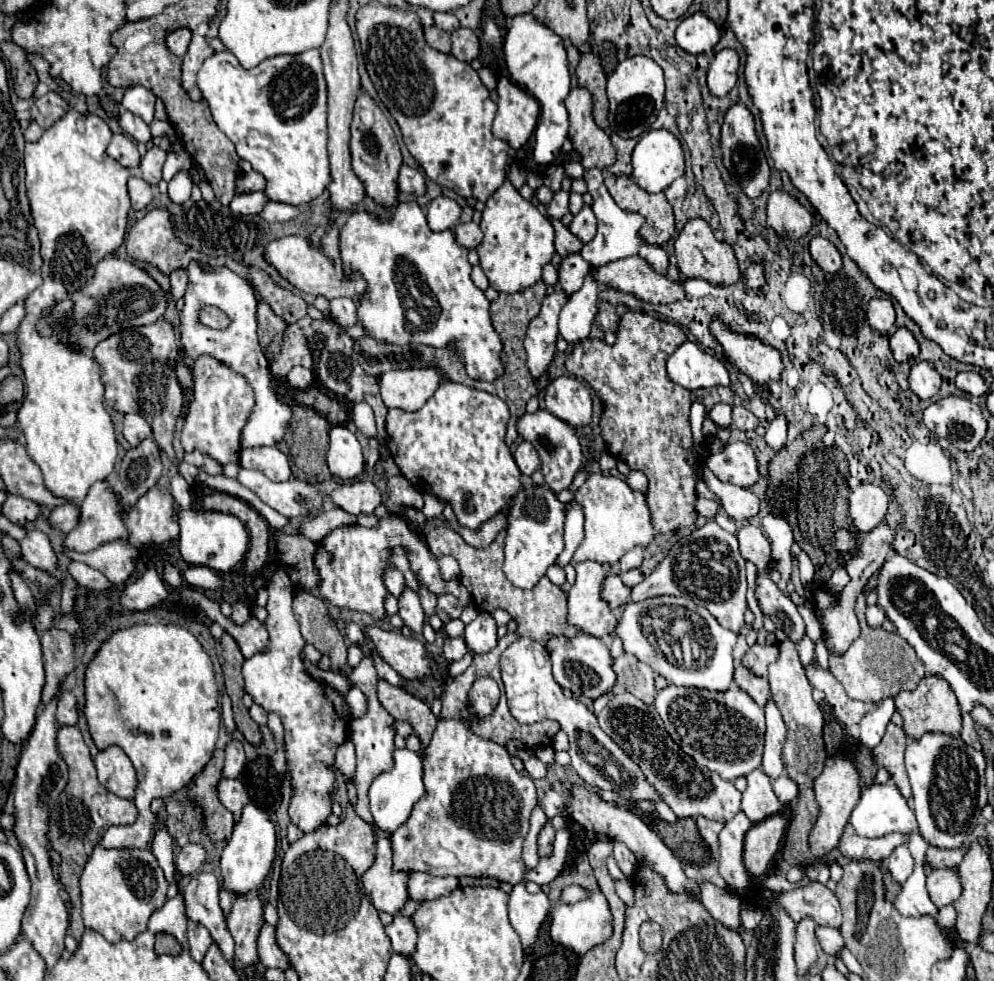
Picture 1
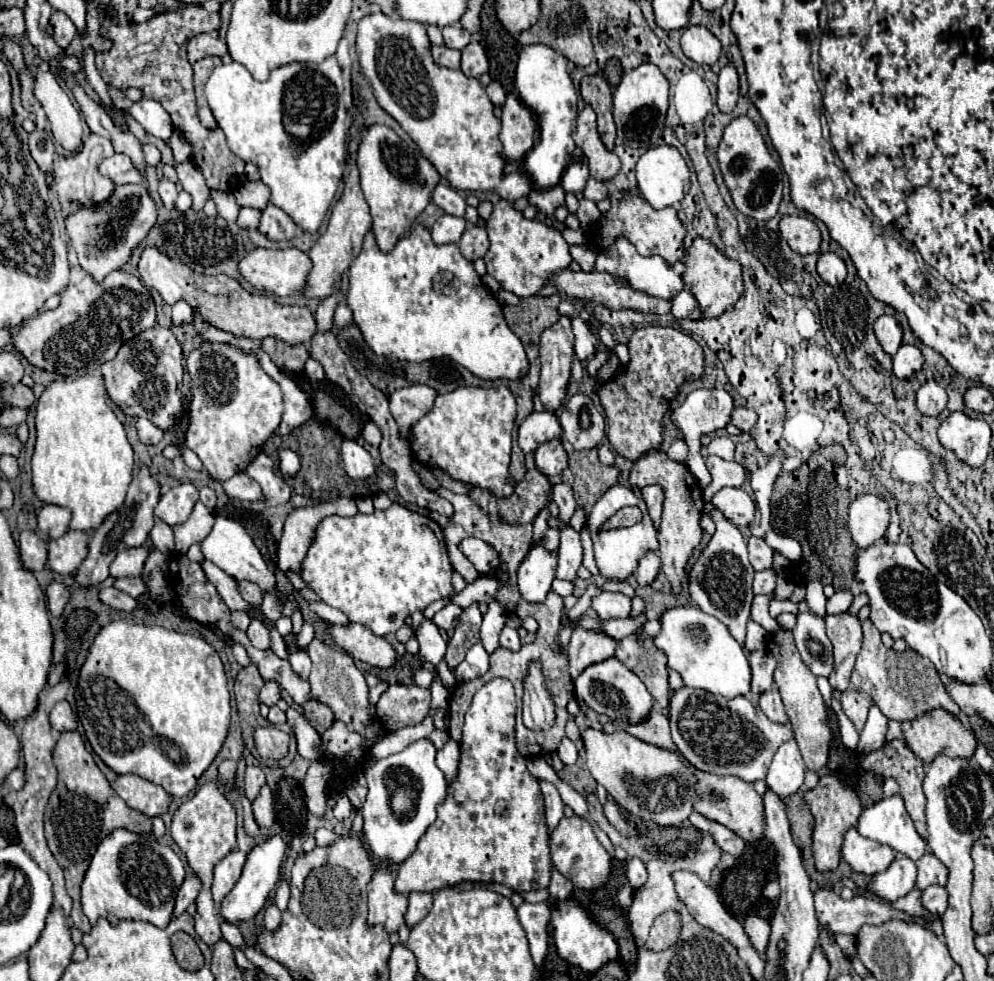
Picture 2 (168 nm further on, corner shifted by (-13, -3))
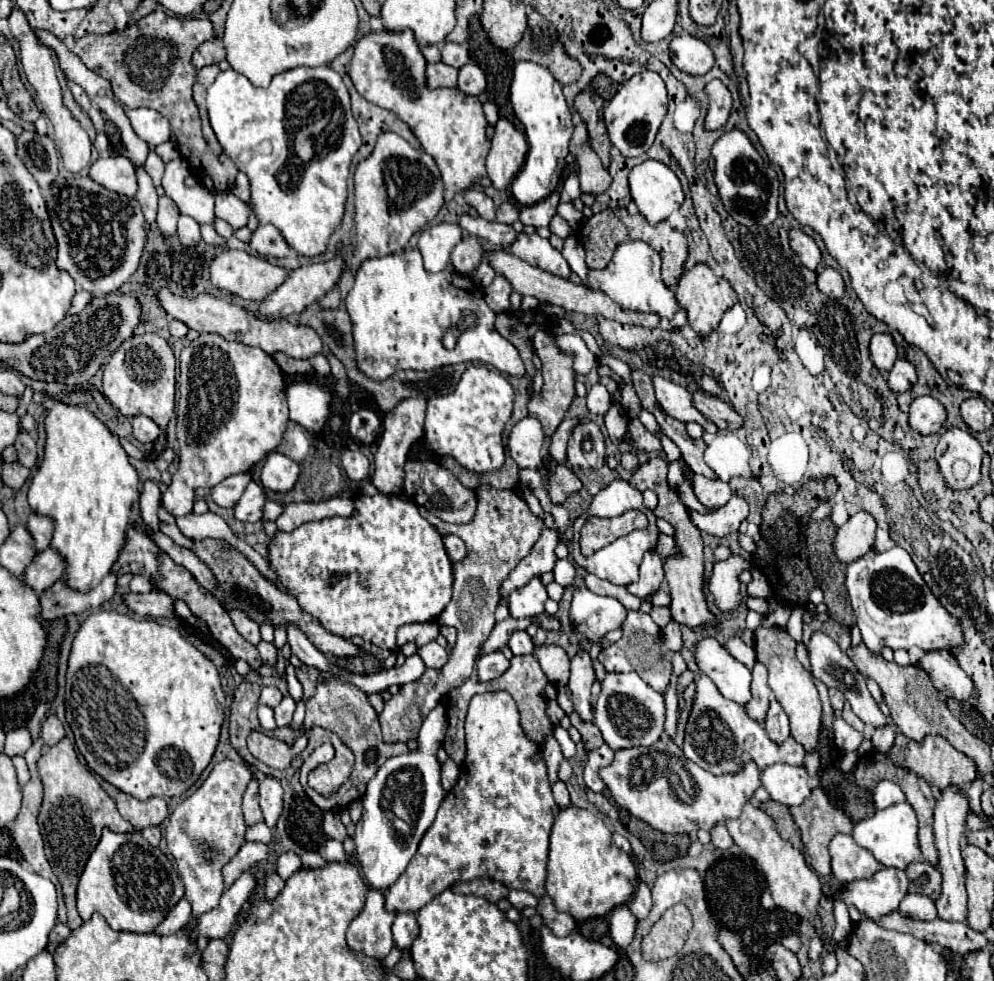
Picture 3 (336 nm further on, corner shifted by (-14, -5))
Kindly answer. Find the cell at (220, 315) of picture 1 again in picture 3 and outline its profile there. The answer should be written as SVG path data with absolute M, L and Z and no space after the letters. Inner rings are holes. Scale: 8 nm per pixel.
M163 287L163 291L159 291L159 295L157 295L157 301L171 317L183 321L189 329L195 329L199 333L217 333L227 341L255 345L255 347L261 347L269 355L283 351L295 359L311 359L313 355L317 355L321 351L321 339L315 331L311 331L311 327L303 327L297 321L289 321L289 319L273 319L273 321L259 319L255 313L247 311L245 307L241 307L237 303L229 303L229 301L209 295L209 293L199 293L197 297L187 299L187 297L175 295L173 291L167 291L167 287Z

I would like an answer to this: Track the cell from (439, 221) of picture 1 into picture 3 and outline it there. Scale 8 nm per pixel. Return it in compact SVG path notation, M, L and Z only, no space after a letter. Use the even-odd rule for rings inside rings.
M439 223L429 227L419 237L419 251L427 271L443 271L449 263L453 247L463 239L463 231L457 223Z

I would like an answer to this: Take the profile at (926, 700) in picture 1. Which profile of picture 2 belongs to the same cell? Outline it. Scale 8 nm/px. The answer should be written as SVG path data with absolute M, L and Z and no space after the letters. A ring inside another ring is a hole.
M934 709L914 721L906 721L902 723L902 733L904 733L904 741L906 745L912 749L912 753L922 759L924 763L932 763L936 755L946 755L946 757L962 757L962 759L970 759L976 751L976 739L972 735L972 731L966 727L966 723L962 723L956 717L950 717L950 713L942 713L942 709Z

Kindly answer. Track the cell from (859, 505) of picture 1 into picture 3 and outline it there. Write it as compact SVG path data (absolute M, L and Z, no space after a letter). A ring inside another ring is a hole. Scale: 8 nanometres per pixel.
M859 511L851 515L845 525L839 527L835 537L835 553L839 561L851 563L871 551L875 543L875 531L877 523L869 511Z

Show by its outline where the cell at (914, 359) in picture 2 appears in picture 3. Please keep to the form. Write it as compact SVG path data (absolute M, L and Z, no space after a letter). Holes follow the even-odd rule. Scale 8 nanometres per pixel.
M897 359L893 369L889 371L889 387L893 391L907 391L917 383L915 365L907 359Z

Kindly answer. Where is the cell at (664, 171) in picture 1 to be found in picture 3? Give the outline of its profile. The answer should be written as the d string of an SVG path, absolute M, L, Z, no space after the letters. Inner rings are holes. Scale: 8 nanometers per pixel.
M657 159L633 167L629 187L633 201L651 225L667 219L685 199L679 177Z

